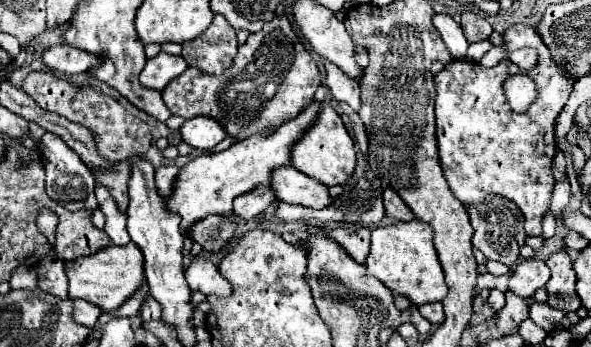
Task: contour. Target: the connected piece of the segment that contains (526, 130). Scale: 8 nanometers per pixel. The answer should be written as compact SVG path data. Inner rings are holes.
M514 24L504 32L506 50L518 48L534 48L538 52L538 64L530 72L520 72L508 58L502 60L494 68L484 68L472 60L452 60L444 66L442 72L434 76L436 86L436 142L438 142L438 156L444 178L458 200L464 204L474 204L484 200L488 194L500 194L510 198L520 206L526 216L526 234L540 236L542 234L542 214L550 206L552 190L554 190L554 176L552 176L552 158L556 154L556 138L554 138L554 122L558 112L564 108L570 92L572 92L572 76L568 72L560 72L556 62L552 60L546 44L542 42L540 34L524 24ZM514 74L526 74L536 84L536 100L524 114L516 114L510 110L506 96L504 96L504 80Z

